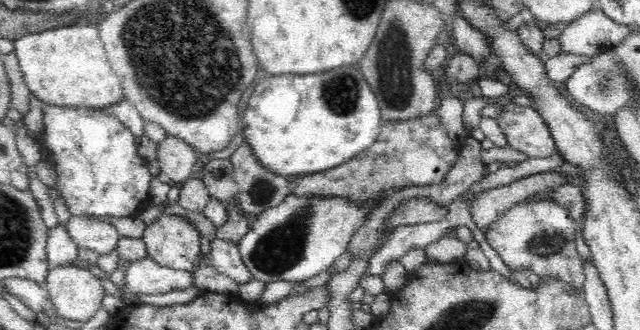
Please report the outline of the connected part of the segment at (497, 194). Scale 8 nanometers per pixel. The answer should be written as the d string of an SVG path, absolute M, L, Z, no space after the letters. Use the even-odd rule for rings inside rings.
M554 170L528 175L504 186L479 192L472 200L471 217L482 230L488 230L504 212L528 199L533 199L555 186L566 184L564 176Z

